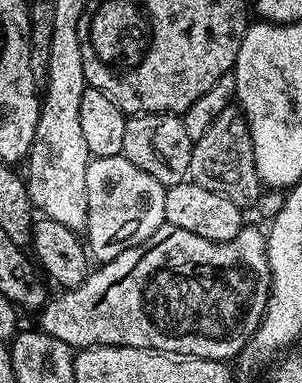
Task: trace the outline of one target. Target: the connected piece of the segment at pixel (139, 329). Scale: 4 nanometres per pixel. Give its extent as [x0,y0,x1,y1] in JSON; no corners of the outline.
[36,226,271,361]

